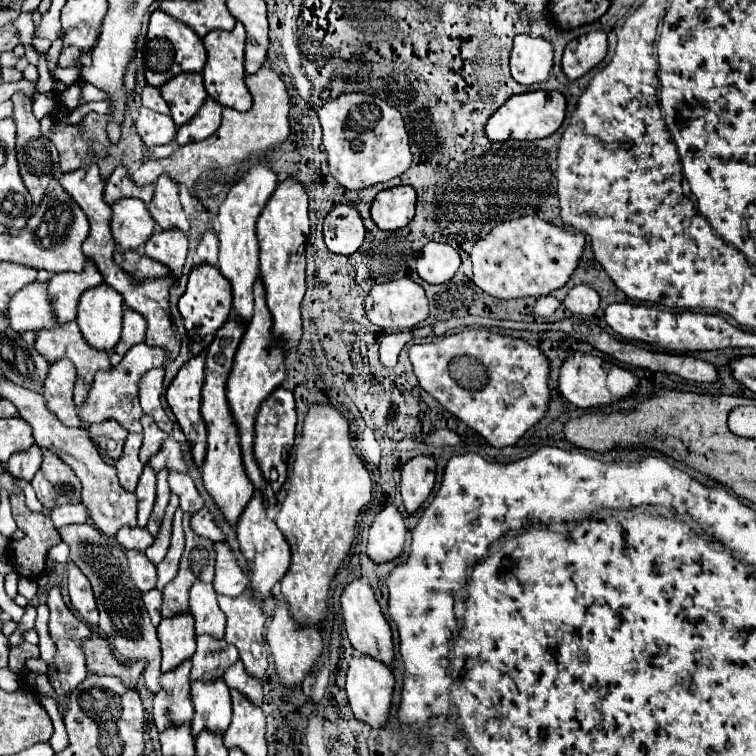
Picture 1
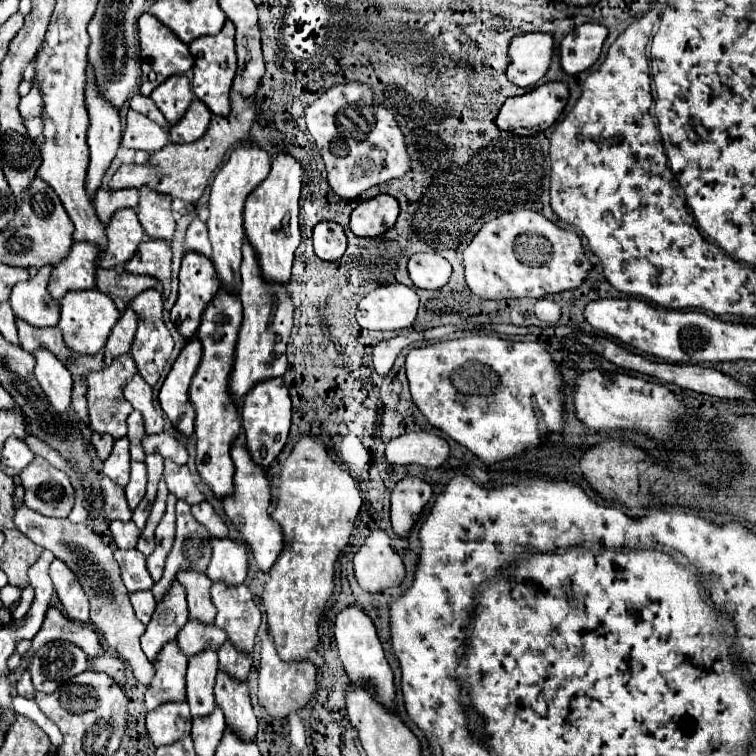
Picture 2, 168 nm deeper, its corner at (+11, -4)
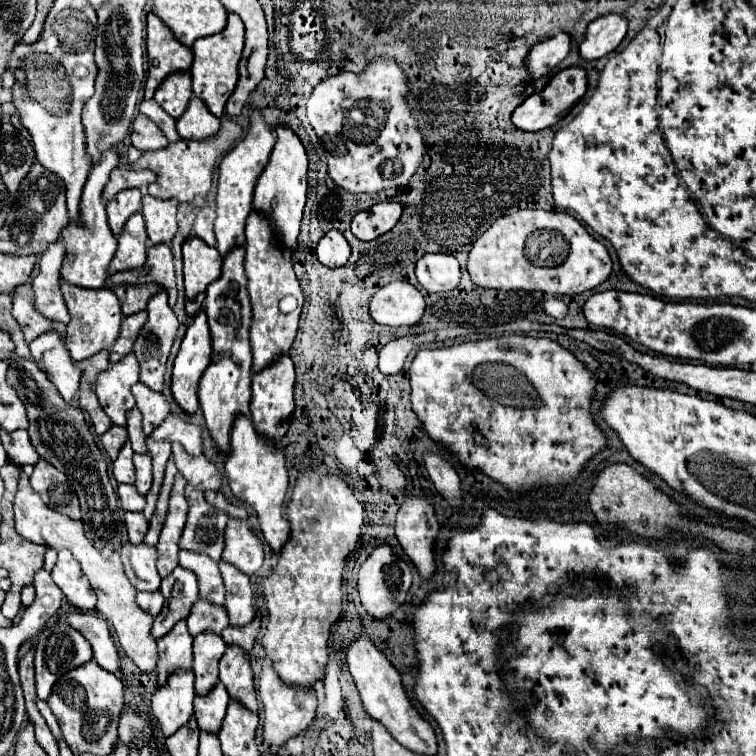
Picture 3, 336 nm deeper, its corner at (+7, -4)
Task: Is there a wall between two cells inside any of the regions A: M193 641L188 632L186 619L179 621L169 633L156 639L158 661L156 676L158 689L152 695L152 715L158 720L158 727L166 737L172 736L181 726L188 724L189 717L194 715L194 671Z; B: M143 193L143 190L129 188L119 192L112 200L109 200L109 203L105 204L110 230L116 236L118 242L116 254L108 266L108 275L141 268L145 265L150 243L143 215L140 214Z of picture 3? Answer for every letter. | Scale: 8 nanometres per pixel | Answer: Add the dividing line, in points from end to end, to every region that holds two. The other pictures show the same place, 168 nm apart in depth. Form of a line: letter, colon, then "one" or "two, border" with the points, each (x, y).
A: two, border (191, 669), (178, 668), (159, 688)
B: two, border (139, 212), (136, 211), (126, 220), (118, 237)

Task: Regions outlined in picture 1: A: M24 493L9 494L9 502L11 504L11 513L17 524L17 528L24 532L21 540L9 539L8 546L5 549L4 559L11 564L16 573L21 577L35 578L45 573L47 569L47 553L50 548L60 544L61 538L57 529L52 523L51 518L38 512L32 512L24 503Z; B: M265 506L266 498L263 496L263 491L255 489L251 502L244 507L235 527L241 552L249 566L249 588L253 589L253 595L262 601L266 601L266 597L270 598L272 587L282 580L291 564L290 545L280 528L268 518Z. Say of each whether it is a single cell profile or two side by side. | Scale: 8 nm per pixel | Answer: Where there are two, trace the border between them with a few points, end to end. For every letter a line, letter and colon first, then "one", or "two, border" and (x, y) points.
A: one
B: one

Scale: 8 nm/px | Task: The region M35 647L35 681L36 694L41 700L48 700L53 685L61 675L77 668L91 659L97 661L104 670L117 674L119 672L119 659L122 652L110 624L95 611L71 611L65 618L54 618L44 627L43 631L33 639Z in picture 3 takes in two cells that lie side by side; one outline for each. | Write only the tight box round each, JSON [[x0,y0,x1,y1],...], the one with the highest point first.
[[66,611,122,672],[33,618,94,701]]

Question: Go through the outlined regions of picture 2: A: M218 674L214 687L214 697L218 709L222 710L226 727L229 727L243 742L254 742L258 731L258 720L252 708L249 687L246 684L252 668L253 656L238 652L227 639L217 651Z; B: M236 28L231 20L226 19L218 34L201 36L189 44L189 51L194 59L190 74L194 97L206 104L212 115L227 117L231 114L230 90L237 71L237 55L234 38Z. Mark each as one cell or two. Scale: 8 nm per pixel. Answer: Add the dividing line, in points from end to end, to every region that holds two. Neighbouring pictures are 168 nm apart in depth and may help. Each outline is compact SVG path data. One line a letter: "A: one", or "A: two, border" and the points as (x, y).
A: two, border (218, 671), (223, 671), (231, 677), (245, 682)
B: one

